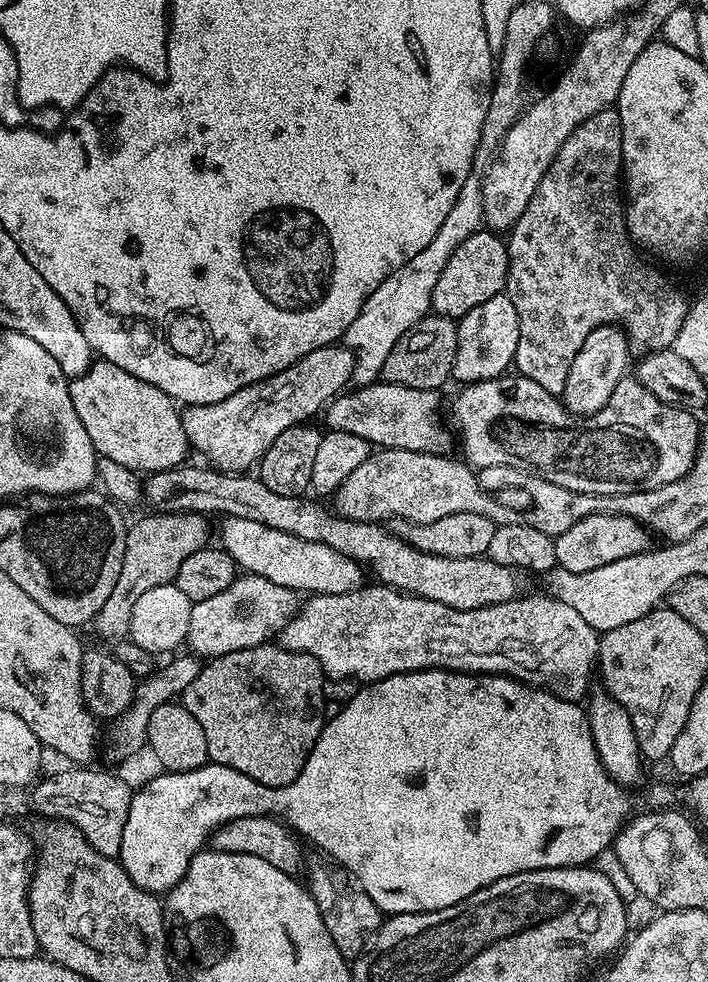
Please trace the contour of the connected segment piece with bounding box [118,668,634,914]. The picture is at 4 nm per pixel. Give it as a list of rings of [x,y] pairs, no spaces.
[[[423,668],[417,672],[399,672],[393,676],[387,676],[381,680],[373,680],[360,686],[354,694],[354,698],[350,698],[349,701],[346,701],[338,712],[340,713],[338,713],[337,716],[329,715],[327,717],[324,729],[320,732],[318,742],[314,746],[314,750],[310,750],[310,754],[306,758],[306,762],[302,766],[298,778],[294,778],[294,782],[290,782],[285,786],[285,788],[267,788],[258,782],[254,782],[254,778],[246,778],[246,774],[238,774],[238,770],[230,770],[230,766],[222,766],[221,764],[214,764],[211,762],[202,765],[198,770],[190,770],[189,772],[161,771],[159,773],[160,776],[154,777],[149,784],[142,785],[140,789],[137,787],[132,793],[130,810],[126,814],[126,826],[122,830],[122,842],[120,843],[120,854],[118,857],[120,864],[126,870],[126,874],[130,874],[132,881],[134,881],[134,883],[136,883],[142,890],[146,890],[153,894],[167,894],[170,889],[172,889],[173,886],[184,877],[186,870],[188,869],[188,863],[193,860],[197,852],[205,847],[210,834],[215,832],[216,829],[220,828],[223,824],[229,824],[230,821],[237,820],[238,818],[246,818],[247,816],[271,816],[286,822],[288,827],[299,833],[305,841],[308,839],[310,843],[317,844],[322,851],[329,852],[329,854],[345,868],[341,869],[343,869],[343,871],[347,873],[355,883],[356,880],[360,883],[357,884],[359,891],[366,893],[366,895],[377,904],[381,913],[437,912],[446,906],[454,906],[458,902],[470,898],[470,894],[474,894],[478,890],[482,890],[486,886],[498,882],[498,878],[506,878],[510,874],[529,872],[530,870],[542,870],[543,868],[575,868],[577,866],[591,865],[603,852],[609,851],[609,849],[613,847],[617,832],[624,827],[626,821],[633,815],[634,809],[632,809],[632,800],[628,797],[629,789],[621,786],[617,780],[611,780],[608,776],[608,771],[605,770],[602,766],[602,762],[598,758],[598,750],[594,746],[594,738],[590,734],[590,726],[588,725],[588,717],[585,709],[581,707],[577,701],[563,700],[545,688],[537,688],[531,684],[524,683],[522,680],[514,680],[511,676],[477,674],[474,672],[447,672],[445,668]]]

